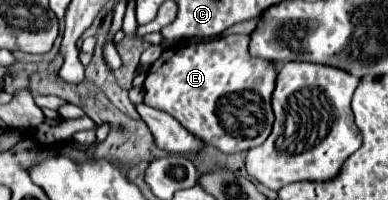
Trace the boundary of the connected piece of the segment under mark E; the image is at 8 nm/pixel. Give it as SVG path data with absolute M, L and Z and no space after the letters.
M229 35L205 45L175 45L149 67L145 105L175 117L189 133L223 153L241 153L261 145L273 125L271 93L277 71L247 51L249 35Z

